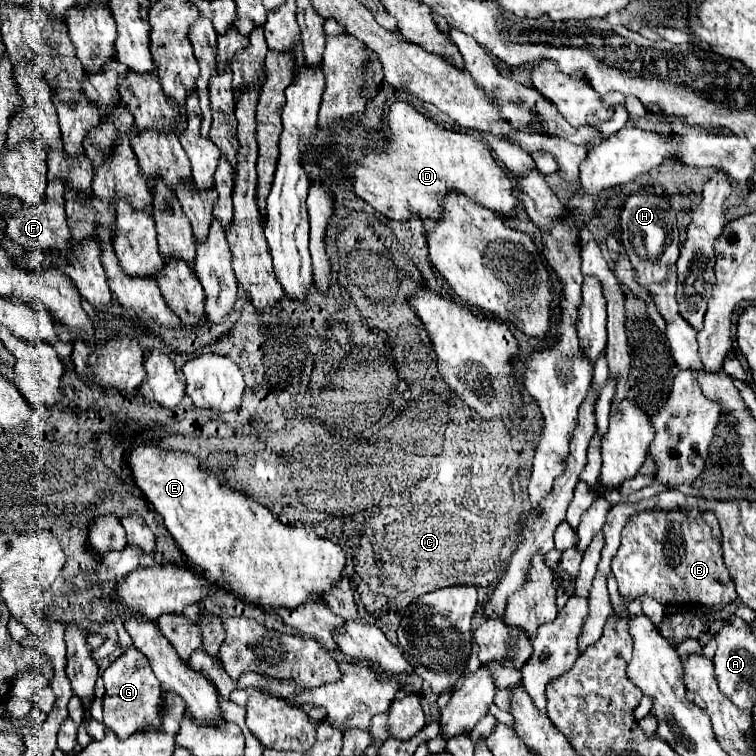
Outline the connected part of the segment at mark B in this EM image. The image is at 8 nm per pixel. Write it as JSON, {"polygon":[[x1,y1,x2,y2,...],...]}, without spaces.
{"polygon":[[641,512,631,516,611,568,619,592,629,600,649,596,663,606,673,606,731,604,737,598,731,574,723,564,721,544,711,536,711,528,703,518,693,520,685,512]]}

